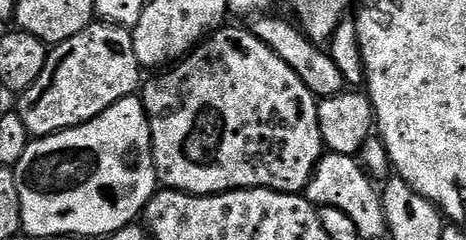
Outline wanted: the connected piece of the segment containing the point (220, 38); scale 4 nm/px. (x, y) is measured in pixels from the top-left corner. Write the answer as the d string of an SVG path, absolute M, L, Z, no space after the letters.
M222 26L213 35L206 36L188 56L176 61L168 70L154 75L157 76L154 80L146 79L140 89L139 99L145 107L153 139L153 161L157 167L158 181L166 189L190 192L193 196L214 196L220 192L234 192L240 188L270 188L276 192L304 193L315 166L326 151L323 134L320 133L318 97L314 96L311 90L307 90L303 78L299 78L299 74L295 74L295 70L291 70L291 66L287 66L287 62L283 62L283 58L279 58L275 50L271 50L271 46L255 38L252 30L248 27L229 27Z

